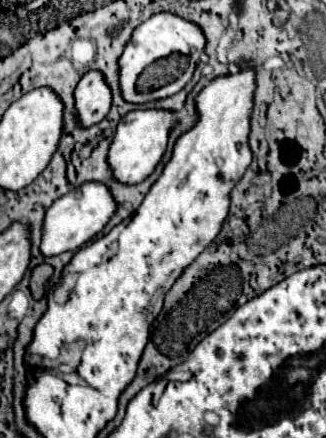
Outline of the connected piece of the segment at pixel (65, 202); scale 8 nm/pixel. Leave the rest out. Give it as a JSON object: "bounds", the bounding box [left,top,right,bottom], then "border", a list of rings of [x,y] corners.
{"bounds":[40,182,116,258],"border":[[[86,182],[82,186],[72,188],[68,194],[54,200],[54,204],[44,214],[42,242],[40,242],[42,256],[50,258],[50,256],[84,246],[106,226],[106,222],[112,218],[114,210],[116,210],[116,204],[114,204],[112,196],[108,196],[108,188],[104,184]]]}

